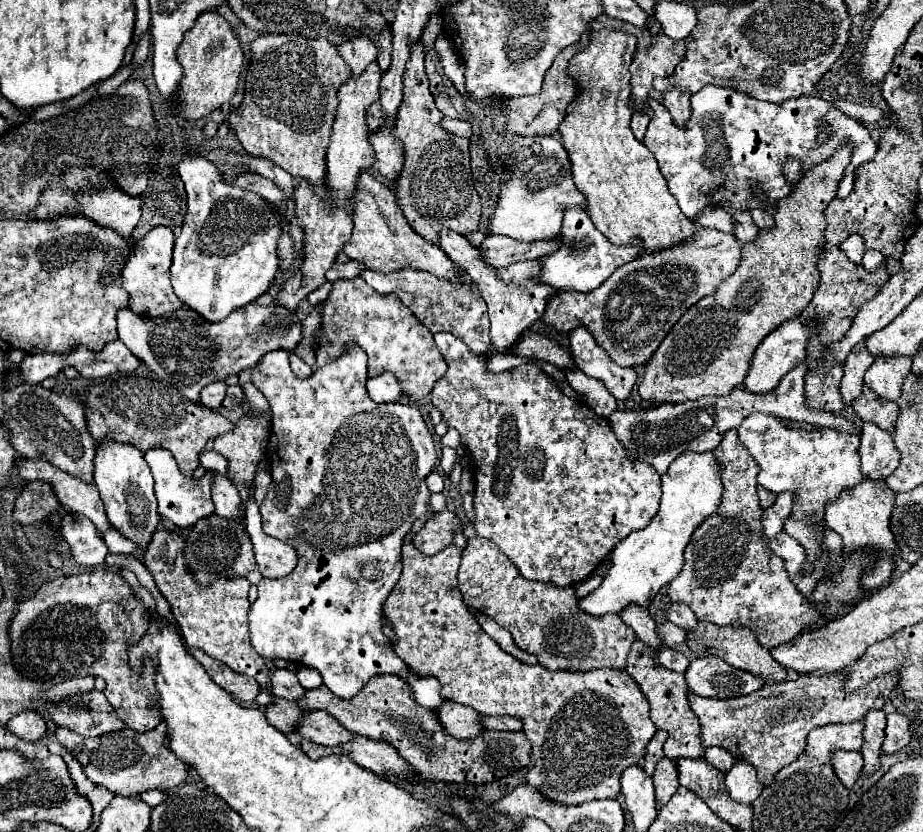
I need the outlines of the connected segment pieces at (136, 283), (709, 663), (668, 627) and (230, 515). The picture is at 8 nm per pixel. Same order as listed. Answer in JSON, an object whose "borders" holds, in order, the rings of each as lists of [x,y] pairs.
{"borders":[[[[153,227],[145,237],[135,241],[133,245],[133,251],[121,273],[121,285],[129,293],[129,309],[135,311],[137,315],[161,317],[183,307],[177,295],[173,293],[169,281],[173,241],[175,241],[173,231],[169,227]]],[[[703,657],[691,661],[685,671],[685,679],[689,691],[701,697],[741,697],[749,695],[763,687],[765,679],[757,679],[757,675],[749,675],[747,671],[735,669],[717,657]]],[[[663,623],[661,627],[657,627],[659,639],[663,641],[663,647],[677,647],[685,641],[685,629],[673,625],[673,623]]],[[[213,471],[213,503],[215,503],[215,513],[219,517],[231,519],[231,521],[243,521],[245,511],[241,507],[243,499],[239,495],[239,489],[225,477]]]]}

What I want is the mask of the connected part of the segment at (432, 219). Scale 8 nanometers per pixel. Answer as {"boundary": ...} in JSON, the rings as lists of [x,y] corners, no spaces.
{"boundary":[[[417,41],[411,47],[411,57],[405,63],[403,73],[403,101],[395,123],[395,137],[403,141],[405,165],[397,177],[395,197],[407,217],[409,225],[427,241],[437,243],[441,229],[453,229],[461,235],[479,229],[481,199],[473,187],[469,167],[469,139],[453,137],[439,127],[443,115],[433,103],[429,81],[423,67],[423,43]]]}

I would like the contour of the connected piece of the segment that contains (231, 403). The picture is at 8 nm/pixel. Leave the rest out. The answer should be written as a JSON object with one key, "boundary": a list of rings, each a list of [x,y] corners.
{"boundary":[[[239,385],[227,387],[227,395],[225,395],[225,399],[223,399],[223,407],[233,409],[233,407],[241,405],[241,403],[243,403],[243,399],[245,399],[245,393],[243,393],[243,389],[241,389]]]}

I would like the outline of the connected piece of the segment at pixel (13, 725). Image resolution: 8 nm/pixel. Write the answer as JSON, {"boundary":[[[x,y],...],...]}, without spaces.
{"boundary":[[[23,711],[7,723],[7,729],[17,737],[35,743],[47,733],[47,723],[37,711]]]}

